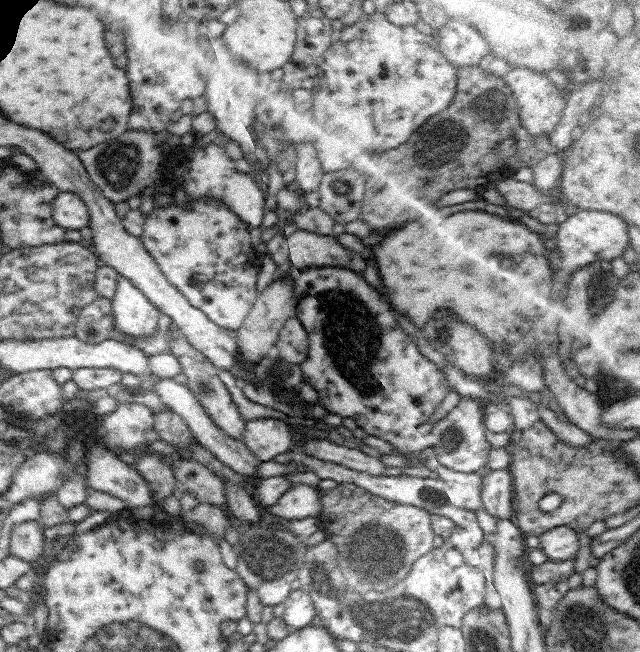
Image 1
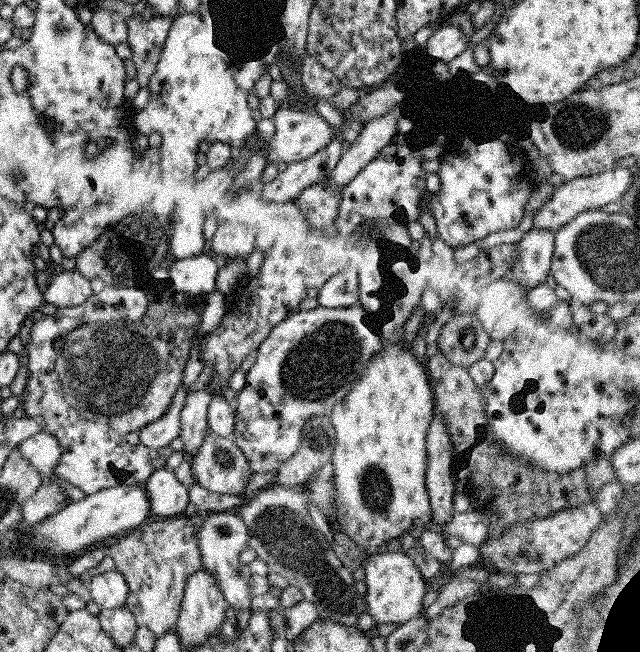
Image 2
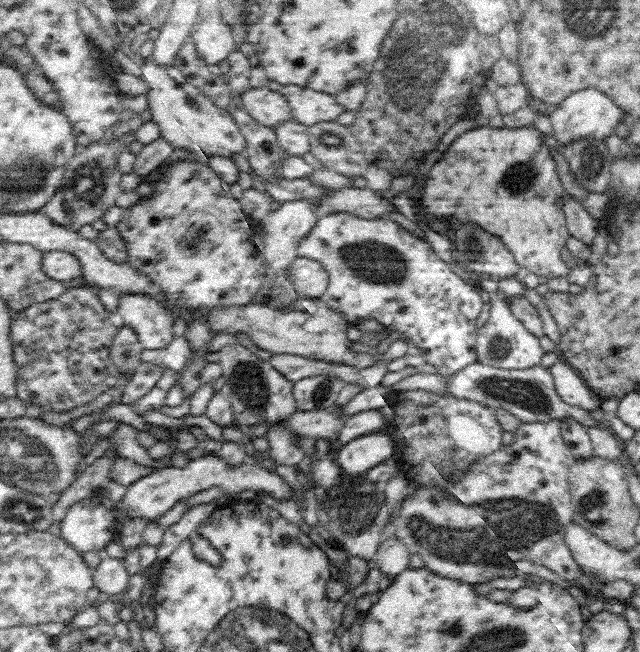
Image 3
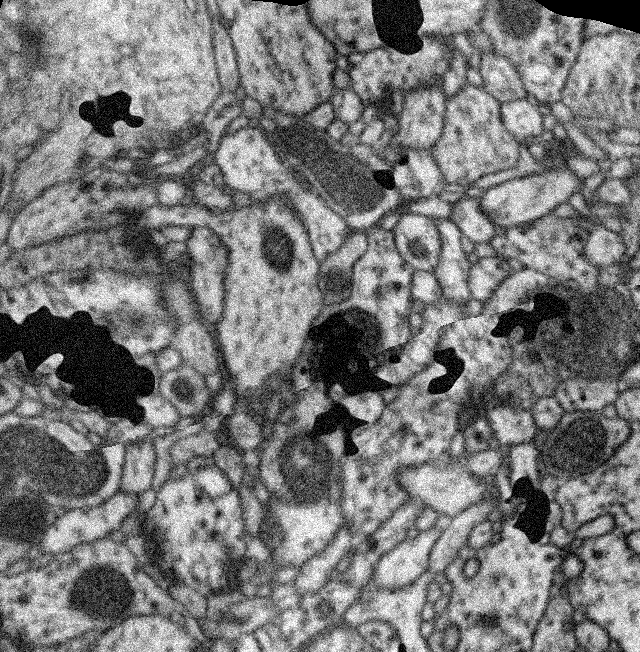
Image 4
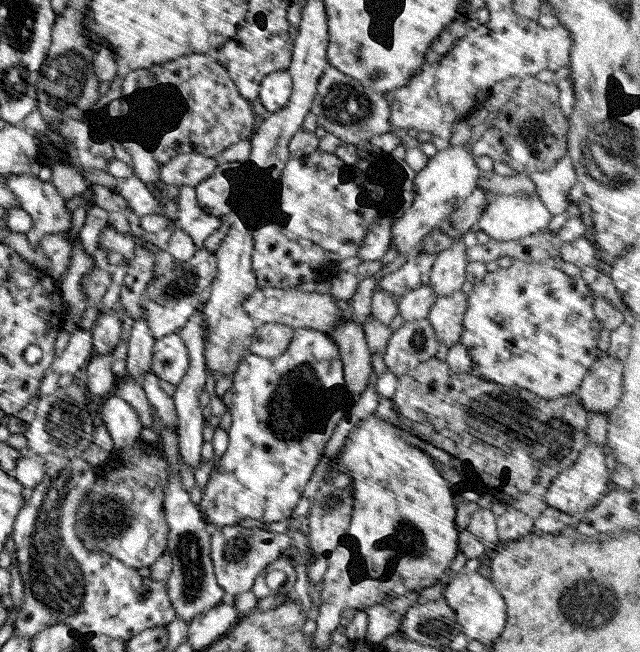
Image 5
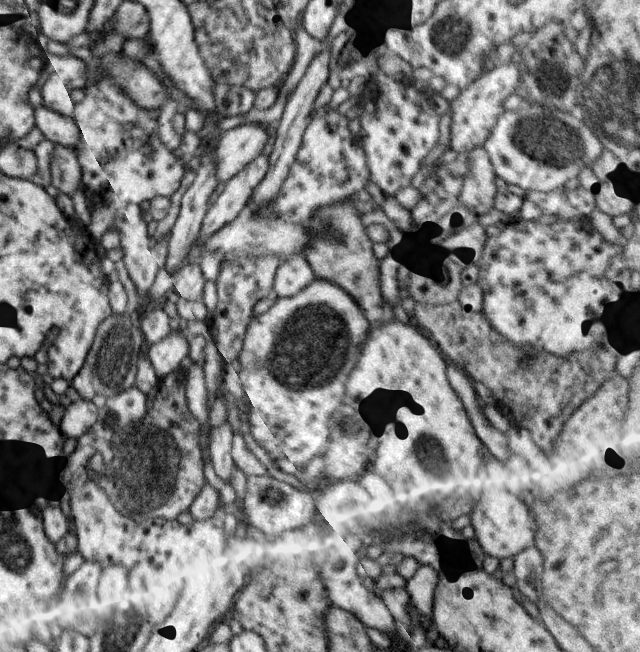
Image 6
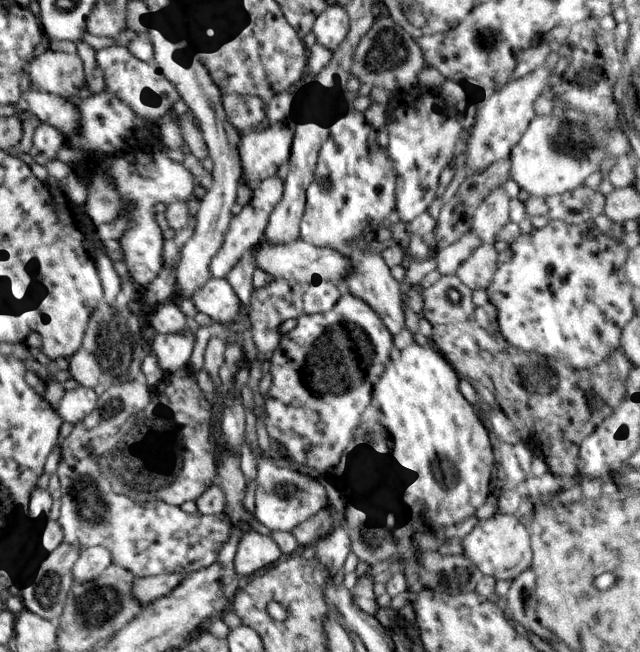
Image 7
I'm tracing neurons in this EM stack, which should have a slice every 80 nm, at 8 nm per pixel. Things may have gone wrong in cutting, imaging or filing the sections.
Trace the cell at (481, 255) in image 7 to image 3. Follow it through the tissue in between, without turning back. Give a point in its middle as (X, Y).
(308, 106)

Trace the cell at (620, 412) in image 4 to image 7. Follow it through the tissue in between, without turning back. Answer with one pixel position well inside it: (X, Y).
(77, 404)

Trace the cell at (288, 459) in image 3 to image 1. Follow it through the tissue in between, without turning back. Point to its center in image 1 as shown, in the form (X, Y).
(194, 476)

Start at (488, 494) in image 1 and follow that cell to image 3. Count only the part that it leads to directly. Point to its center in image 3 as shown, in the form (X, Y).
(571, 387)

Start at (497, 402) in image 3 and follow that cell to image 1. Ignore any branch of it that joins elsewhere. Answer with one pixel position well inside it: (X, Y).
(439, 496)

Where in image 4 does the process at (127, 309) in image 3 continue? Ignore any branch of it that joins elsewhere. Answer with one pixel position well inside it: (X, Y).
(399, 567)

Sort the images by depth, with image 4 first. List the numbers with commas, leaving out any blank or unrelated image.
4, 2, 6, 7, 1, 5, 3

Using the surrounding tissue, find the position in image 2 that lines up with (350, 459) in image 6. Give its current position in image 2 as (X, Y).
(306, 476)

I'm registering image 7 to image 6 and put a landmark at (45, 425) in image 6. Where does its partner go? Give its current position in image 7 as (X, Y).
(39, 406)

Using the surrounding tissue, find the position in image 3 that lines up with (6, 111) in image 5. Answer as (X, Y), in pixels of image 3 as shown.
(40, 523)

